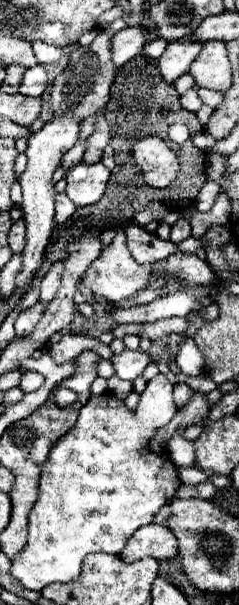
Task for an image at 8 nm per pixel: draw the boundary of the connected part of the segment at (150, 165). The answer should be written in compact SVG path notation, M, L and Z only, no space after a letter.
M146 136L134 146L134 160L142 168L144 182L154 188L166 188L178 174L178 158L158 136Z

